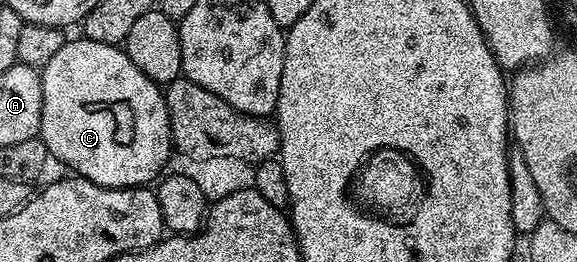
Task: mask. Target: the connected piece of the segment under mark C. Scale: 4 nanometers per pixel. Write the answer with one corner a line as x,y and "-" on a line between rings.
85,38
77,39
67,39
66,44
60,46
59,52
40,69
42,89
44,90
41,140
46,144
47,150
55,161
58,159
60,163
67,164
71,173
83,176
85,180
91,180
100,186
108,186
109,188
140,188
153,185
167,171
166,163
169,162
170,152
172,153
174,148
165,91
156,82
152,82
152,78
148,78
148,74
144,74
144,70
136,70
136,66
132,66
132,58
128,58
126,51
119,45
92,42

